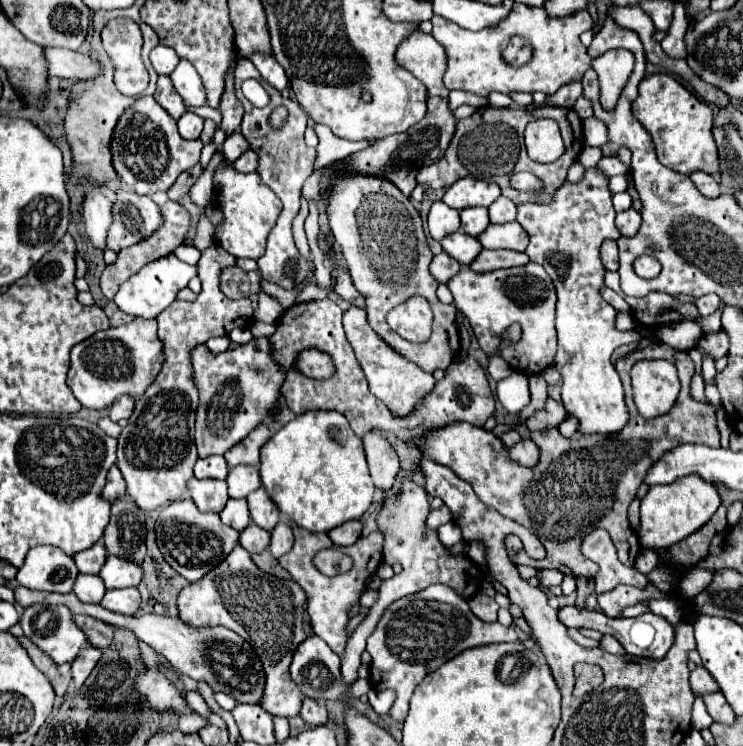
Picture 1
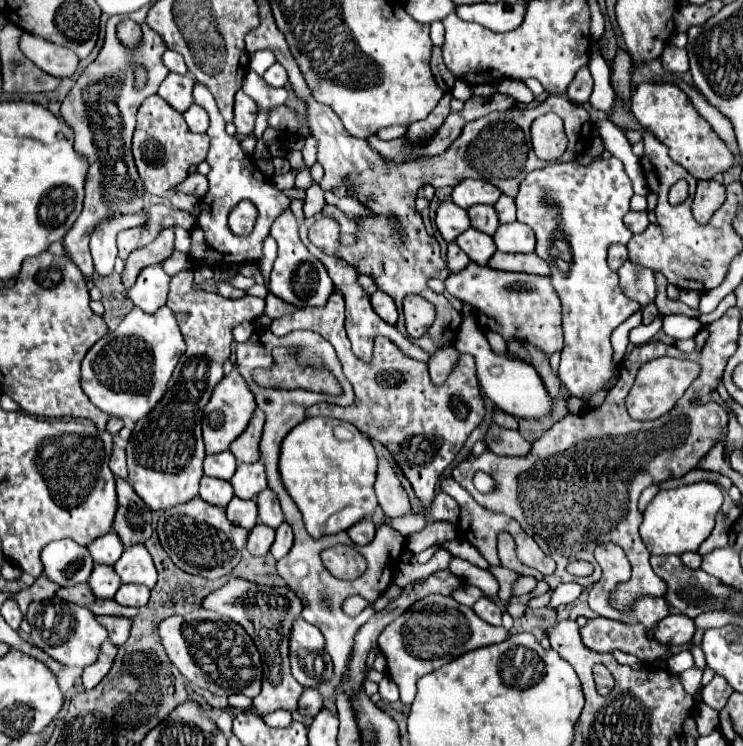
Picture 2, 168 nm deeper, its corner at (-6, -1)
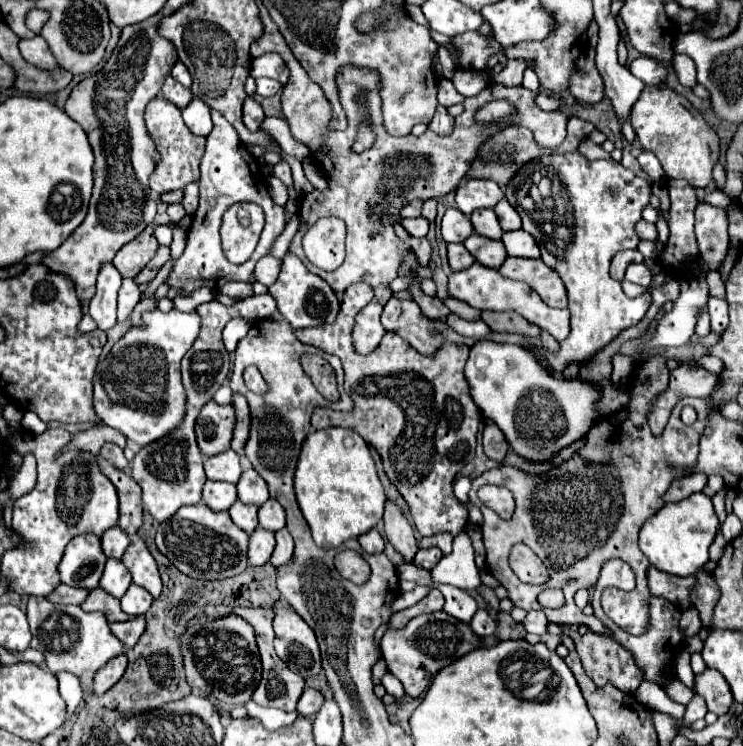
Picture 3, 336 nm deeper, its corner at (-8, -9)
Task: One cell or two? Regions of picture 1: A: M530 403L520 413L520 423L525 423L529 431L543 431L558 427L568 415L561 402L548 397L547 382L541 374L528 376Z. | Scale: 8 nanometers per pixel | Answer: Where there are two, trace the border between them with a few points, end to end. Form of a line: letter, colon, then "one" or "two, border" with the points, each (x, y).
A: two, border (548, 397), (545, 400), (544, 406), (537, 409), (525, 422)

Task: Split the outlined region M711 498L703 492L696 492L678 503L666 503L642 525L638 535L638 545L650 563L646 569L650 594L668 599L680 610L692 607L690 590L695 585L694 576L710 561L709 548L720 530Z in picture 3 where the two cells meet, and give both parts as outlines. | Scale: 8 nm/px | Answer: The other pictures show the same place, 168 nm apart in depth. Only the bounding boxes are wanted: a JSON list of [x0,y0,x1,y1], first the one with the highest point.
[[638,492,720,578],[646,566,695,610]]

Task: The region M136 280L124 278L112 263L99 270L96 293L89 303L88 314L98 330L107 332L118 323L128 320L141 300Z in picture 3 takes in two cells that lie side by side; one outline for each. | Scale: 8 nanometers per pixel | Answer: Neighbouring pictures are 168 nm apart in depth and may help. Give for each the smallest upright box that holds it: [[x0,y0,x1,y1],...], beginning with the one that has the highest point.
[[88,263,123,332],[116,278,141,324]]

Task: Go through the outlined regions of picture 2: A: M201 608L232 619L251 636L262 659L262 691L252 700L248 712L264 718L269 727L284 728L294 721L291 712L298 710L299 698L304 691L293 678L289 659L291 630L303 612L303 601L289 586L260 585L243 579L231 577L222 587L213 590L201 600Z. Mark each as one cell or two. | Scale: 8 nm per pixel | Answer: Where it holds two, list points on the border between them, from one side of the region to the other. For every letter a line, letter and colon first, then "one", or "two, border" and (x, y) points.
A: two, border (290, 712), (277, 709), (273, 710), (265, 718)

